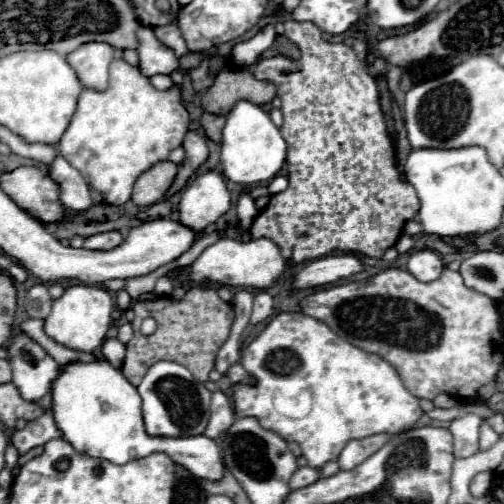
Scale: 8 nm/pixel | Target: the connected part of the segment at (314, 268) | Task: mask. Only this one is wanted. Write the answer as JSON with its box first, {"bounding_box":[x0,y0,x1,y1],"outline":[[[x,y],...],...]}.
{"bounding_box":[295,255,363,287],"outline":[[[327,255],[315,261],[307,261],[295,275],[295,285],[297,287],[325,285],[349,277],[361,269],[363,265],[355,255]]]}

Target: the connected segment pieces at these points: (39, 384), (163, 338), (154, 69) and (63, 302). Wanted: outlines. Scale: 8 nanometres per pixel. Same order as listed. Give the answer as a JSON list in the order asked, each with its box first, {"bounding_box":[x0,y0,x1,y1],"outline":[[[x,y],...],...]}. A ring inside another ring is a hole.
[{"bounding_box":[9,333,59,401],"outline":[[[25,333],[9,343],[9,363],[13,369],[13,385],[27,401],[39,401],[49,393],[51,381],[59,375],[59,365],[43,353],[43,347]]]},{"bounding_box":[121,285,231,385],"outline":[[[197,285],[191,287],[183,299],[171,299],[167,295],[159,295],[149,301],[139,301],[133,307],[133,311],[135,311],[135,319],[131,325],[135,335],[125,345],[127,353],[121,365],[121,373],[127,377],[131,385],[139,385],[143,373],[161,359],[175,361],[187,367],[197,381],[207,381],[207,375],[215,365],[217,349],[229,337],[229,329],[231,329],[231,303],[221,301],[217,289]],[[145,317],[155,317],[157,321],[157,331],[147,337],[139,333],[139,323]]]},{"bounding_box":[137,27,179,75],"outline":[[[141,27],[137,31],[139,37],[139,59],[141,59],[141,73],[151,75],[171,75],[179,69],[179,57],[175,51],[167,45],[163,45],[155,35],[151,27]]]},{"bounding_box":[45,285,115,353],"outline":[[[73,285],[73,287],[67,287],[59,299],[55,299],[49,317],[45,319],[45,333],[59,345],[65,345],[73,351],[93,353],[103,343],[107,329],[111,327],[113,311],[115,311],[115,301],[111,299],[107,289]]]}]

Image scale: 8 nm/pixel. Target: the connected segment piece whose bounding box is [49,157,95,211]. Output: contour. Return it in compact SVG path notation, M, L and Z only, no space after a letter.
M57 157L53 165L49 165L49 173L51 177L55 177L55 181L59 181L63 189L61 201L65 207L73 211L87 211L95 205L91 199L91 187L69 161L65 161L63 157Z

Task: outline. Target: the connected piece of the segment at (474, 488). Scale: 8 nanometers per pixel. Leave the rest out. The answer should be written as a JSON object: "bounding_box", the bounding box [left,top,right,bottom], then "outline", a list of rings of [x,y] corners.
{"bounding_box":[471,473,493,497],"outline":[[[479,473],[473,477],[471,481],[471,495],[473,497],[485,497],[491,489],[491,481],[493,481],[493,475],[491,473]]]}

